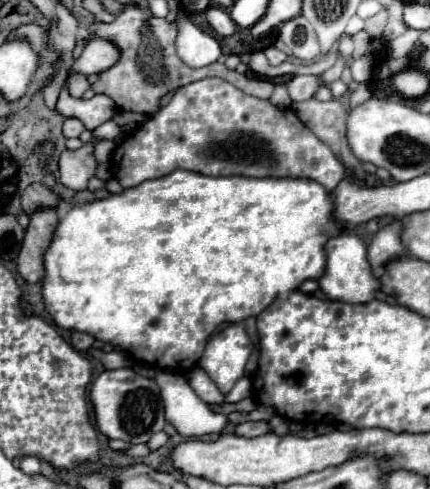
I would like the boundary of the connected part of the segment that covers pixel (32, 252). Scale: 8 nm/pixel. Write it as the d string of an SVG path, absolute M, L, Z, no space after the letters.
M43 209L43 211L35 211L35 215L31 215L31 225L25 233L23 247L21 247L21 253L17 259L19 275L27 283L37 283L45 273L43 255L53 241L57 221L59 221L57 209Z

